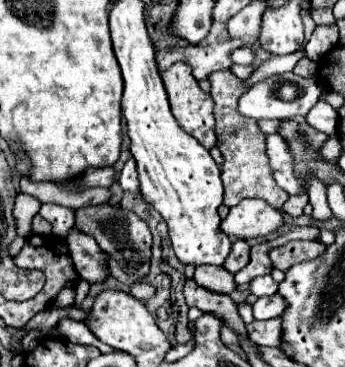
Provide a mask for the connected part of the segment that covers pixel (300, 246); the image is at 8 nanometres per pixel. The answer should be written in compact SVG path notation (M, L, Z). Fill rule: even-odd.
M290 241L290 243L274 249L270 253L270 259L276 269L286 271L300 261L320 257L324 253L324 249L326 249L326 245L320 241Z

